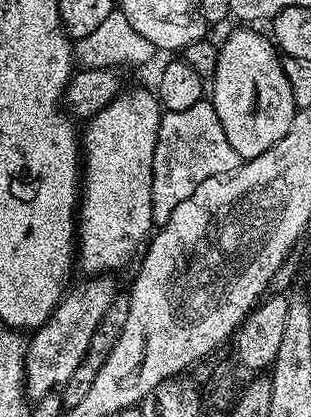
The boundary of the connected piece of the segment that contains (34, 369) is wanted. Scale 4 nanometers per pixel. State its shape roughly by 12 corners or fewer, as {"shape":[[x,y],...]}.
{"shape":[[111,275],[68,292],[30,334],[25,393],[66,386],[117,295]]}

